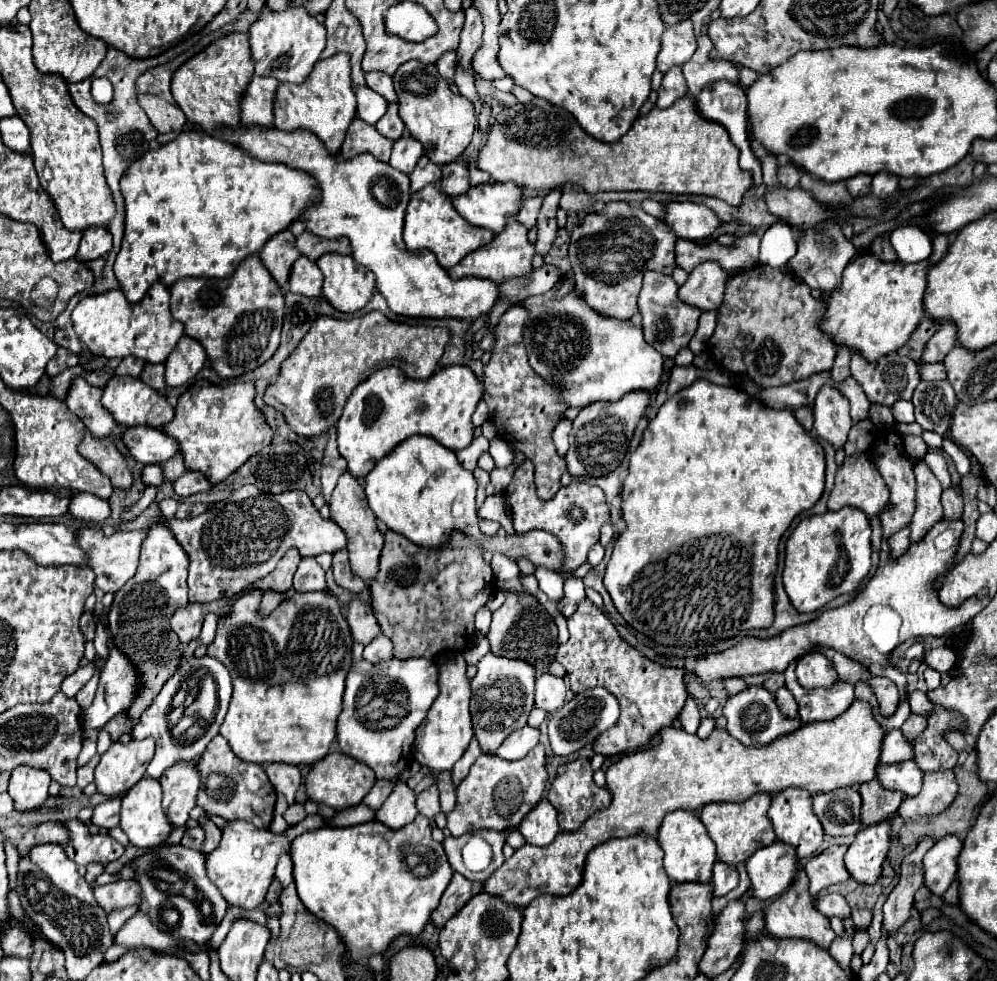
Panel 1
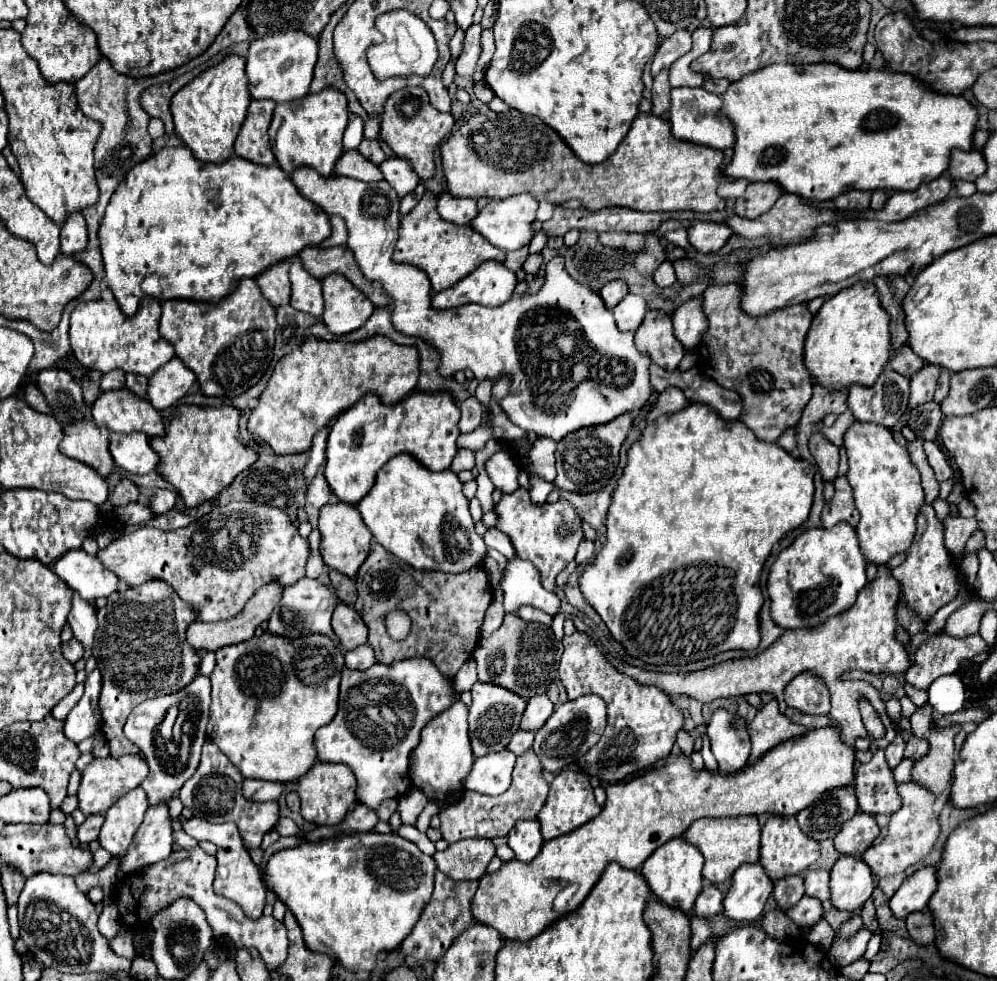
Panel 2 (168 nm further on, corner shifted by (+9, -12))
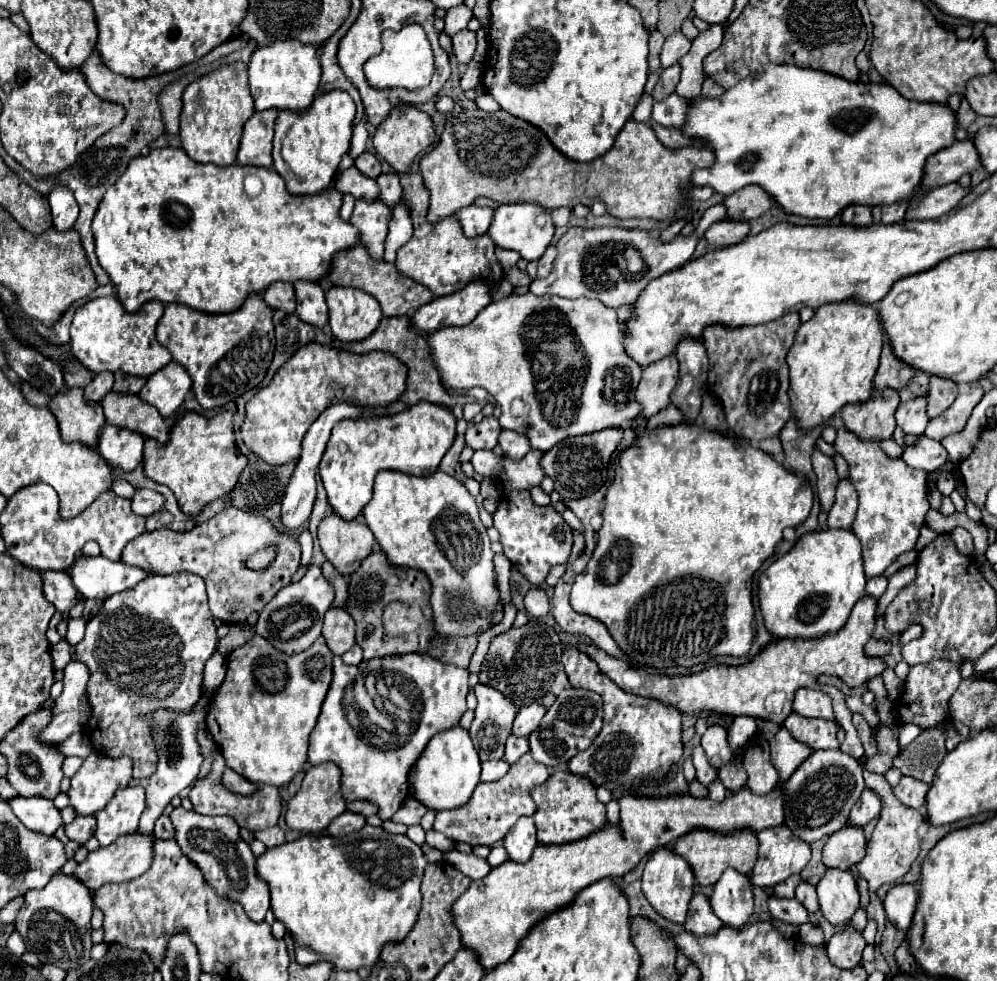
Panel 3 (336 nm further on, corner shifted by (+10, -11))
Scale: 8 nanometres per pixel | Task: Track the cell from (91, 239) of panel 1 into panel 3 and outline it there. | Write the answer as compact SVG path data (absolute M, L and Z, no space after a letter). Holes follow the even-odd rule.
M56 186L48 194L50 200L50 210L52 210L52 220L58 230L70 230L78 218L78 204L66 186Z

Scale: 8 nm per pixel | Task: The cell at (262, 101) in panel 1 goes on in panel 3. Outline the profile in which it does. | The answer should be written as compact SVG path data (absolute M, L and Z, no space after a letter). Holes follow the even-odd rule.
M254 112L244 126L244 136L238 150L238 164L272 166L272 136L278 112Z

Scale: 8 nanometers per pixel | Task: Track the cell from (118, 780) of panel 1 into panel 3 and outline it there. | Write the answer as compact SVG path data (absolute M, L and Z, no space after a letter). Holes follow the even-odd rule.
M92 752L88 758L84 758L80 770L72 776L72 784L70 784L70 790L68 790L70 806L80 816L92 816L100 808L104 808L104 804L108 804L110 796L114 796L116 790L128 786L130 778L132 778L132 760L130 758L126 758L126 756L110 758L110 756Z

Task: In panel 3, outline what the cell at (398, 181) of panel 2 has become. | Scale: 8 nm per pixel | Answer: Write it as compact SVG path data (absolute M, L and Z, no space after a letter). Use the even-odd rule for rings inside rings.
M396 172L392 174L380 174L376 178L378 186L380 186L380 200L388 206L394 206L400 200L400 178Z

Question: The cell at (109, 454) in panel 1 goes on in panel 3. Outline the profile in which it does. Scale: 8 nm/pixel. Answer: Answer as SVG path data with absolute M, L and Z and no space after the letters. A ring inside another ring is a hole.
M66 388L58 392L48 408L58 418L64 442L80 440L92 448L98 446L98 432L106 424L100 402L84 400L82 388Z

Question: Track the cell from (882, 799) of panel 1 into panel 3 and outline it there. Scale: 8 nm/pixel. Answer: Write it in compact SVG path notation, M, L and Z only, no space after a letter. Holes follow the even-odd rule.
M844 826L844 830L834 832L828 838L822 850L822 862L826 868L850 870L856 862L864 858L864 852L866 852L866 838L862 834L862 828Z

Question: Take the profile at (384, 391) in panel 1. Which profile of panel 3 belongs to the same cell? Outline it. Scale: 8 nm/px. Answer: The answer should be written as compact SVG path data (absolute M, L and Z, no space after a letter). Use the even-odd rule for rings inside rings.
M418 402L408 410L376 420L342 420L332 430L326 444L320 478L334 514L354 520L372 498L372 484L380 470L398 470L412 476L432 476L452 446L456 436L456 418L448 408Z

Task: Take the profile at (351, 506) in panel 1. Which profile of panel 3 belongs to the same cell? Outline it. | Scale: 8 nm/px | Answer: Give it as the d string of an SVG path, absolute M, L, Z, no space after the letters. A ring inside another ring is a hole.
M330 514L318 526L318 540L324 556L334 564L334 568L342 576L350 576L372 552L374 534L360 518L346 522L340 516Z

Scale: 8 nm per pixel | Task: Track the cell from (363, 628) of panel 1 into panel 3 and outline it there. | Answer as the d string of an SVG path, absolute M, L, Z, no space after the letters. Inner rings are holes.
M330 608L324 614L324 626L322 626L322 636L332 650L332 654L342 656L346 650L350 650L356 640L354 640L354 620L344 612L344 608Z

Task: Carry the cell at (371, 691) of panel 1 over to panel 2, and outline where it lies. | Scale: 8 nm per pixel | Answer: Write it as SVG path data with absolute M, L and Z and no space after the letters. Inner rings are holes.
M415 657L397 661L393 665L375 663L367 671L351 671L345 667L341 677L339 711L329 725L321 727L315 733L319 761L349 765L357 777L359 803L377 809L385 799L397 799L409 789L409 753L417 747L421 729L429 723L431 717L435 717L441 709L447 709L453 703L453 695L457 695L457 691L453 689L451 679L443 677L429 659Z

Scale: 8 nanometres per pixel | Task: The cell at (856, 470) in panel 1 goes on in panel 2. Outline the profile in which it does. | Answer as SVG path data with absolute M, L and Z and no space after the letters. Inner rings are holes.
M847 477L835 479L835 495L831 501L825 503L821 521L823 521L823 527L833 527L835 523L841 523L841 521L857 527L859 513L853 503L853 489L851 489Z

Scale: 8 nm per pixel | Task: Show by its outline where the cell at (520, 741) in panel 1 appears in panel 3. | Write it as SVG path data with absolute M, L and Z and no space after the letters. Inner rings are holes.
M488 760L482 764L482 782L494 782L500 780L508 772L508 764L504 760Z

